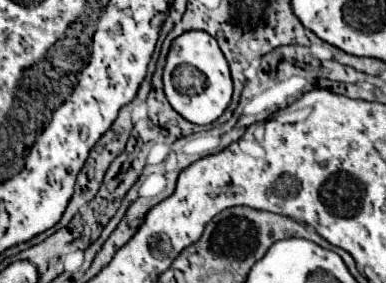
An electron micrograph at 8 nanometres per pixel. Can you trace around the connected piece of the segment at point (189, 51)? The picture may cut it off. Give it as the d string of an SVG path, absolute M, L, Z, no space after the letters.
M189 31L177 37L167 55L167 65L163 71L165 95L171 107L191 123L209 125L223 115L233 95L233 81L229 73L229 63L221 53L217 41L205 31Z

